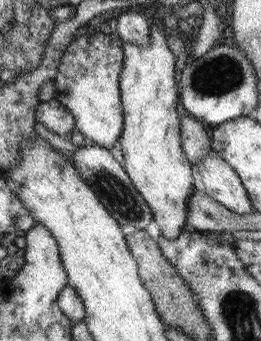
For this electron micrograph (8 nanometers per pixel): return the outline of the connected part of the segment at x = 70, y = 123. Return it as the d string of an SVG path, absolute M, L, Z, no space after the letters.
M56 97L47 102L40 102L35 111L35 119L44 127L57 134L72 133L75 119L72 112L60 103Z

